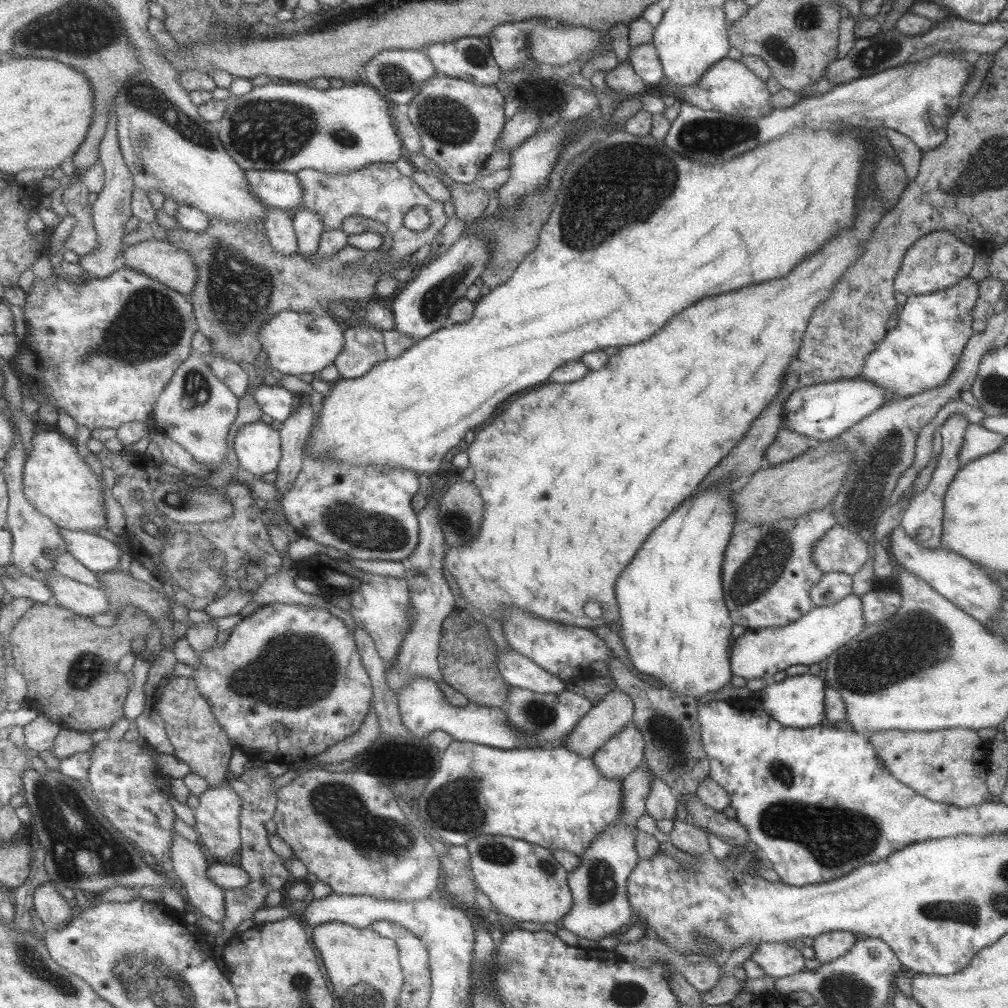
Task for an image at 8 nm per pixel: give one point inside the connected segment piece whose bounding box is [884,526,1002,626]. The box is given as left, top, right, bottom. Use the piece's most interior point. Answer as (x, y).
(949, 574)

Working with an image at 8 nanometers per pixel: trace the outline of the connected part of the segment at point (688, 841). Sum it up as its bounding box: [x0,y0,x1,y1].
[667,818,712,858]

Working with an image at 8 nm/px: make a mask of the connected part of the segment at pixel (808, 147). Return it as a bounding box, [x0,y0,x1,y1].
[305,126,865,478]

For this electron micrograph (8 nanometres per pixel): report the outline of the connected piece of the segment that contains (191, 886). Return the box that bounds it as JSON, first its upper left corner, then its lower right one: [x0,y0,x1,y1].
[170,831,227,923]

